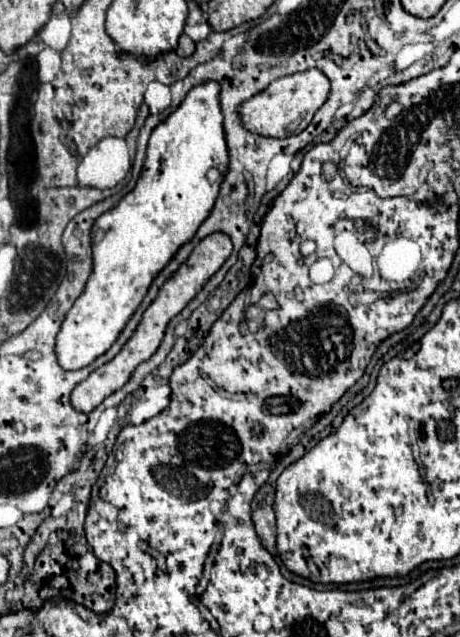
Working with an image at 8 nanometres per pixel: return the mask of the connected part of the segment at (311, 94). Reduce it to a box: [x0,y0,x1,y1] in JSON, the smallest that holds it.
[237,69,329,137]

